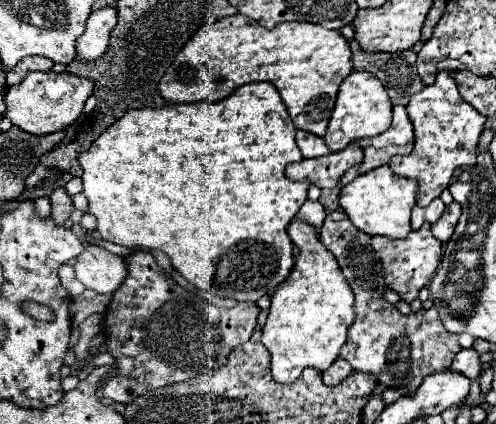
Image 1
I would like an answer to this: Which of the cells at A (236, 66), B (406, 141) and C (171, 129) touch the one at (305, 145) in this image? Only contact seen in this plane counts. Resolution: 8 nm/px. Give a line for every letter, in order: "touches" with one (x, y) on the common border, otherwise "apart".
A: touches (310, 132)
B: apart
C: touches (297, 145)

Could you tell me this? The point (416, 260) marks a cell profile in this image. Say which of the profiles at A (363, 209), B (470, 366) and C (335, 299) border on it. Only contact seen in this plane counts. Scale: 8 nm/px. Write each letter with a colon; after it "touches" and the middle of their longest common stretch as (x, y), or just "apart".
A: touches (391, 237)
B: apart
C: apart

